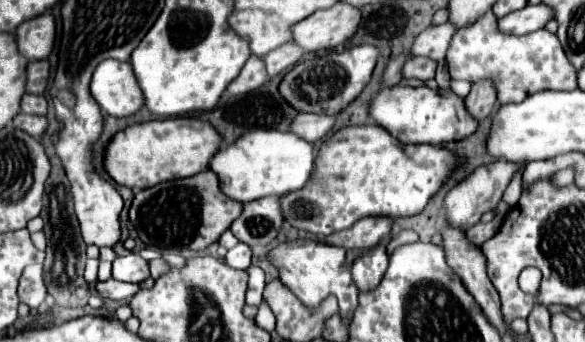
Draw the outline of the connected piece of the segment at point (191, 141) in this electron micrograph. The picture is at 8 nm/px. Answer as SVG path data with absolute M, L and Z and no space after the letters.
M190 117L134 123L118 131L108 141L104 149L104 171L110 175L112 181L116 181L118 185L126 185L130 189L154 187L162 181L182 179L206 171L210 157L218 151L220 141L220 135L214 131L210 123Z

